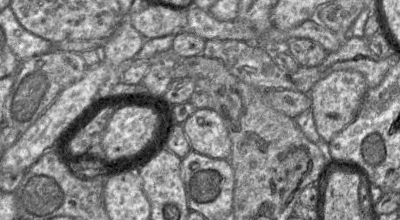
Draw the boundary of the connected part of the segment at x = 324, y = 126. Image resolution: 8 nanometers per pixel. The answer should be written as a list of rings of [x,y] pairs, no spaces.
[[[352,70],[334,71],[312,87],[309,92],[311,110],[317,132],[324,143],[329,143],[355,119],[368,89],[364,76]]]

